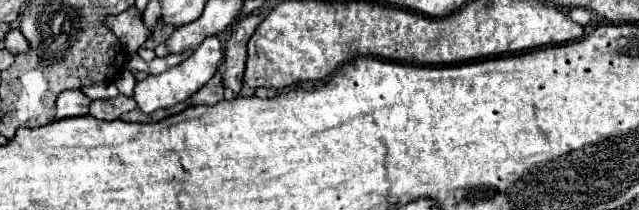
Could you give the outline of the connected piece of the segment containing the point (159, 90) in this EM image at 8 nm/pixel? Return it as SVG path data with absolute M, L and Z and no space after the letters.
M208 37L198 45L198 49L186 61L170 67L168 71L160 73L160 75L148 75L144 81L138 81L134 87L134 99L144 113L152 113L160 107L176 105L176 103L192 97L200 87L204 87L214 77L214 73L218 71L220 65L222 65L220 41L218 41L218 37Z

